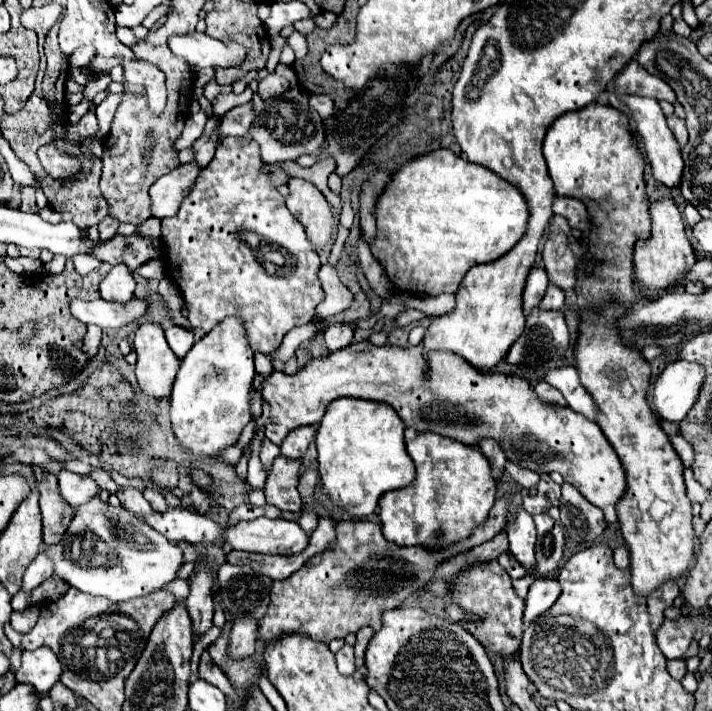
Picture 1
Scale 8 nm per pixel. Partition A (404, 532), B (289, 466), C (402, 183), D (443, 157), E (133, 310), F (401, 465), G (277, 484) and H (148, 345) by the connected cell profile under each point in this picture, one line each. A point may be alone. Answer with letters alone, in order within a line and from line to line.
A
B G
C D
E
F
H

